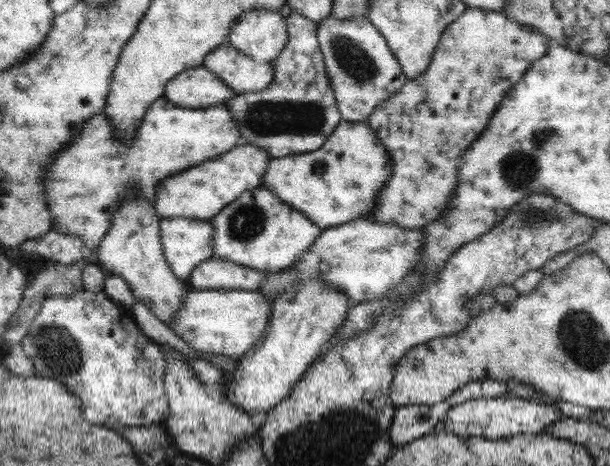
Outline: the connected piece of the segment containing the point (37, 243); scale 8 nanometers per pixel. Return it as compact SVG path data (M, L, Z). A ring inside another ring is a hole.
M50 227L42 236L26 239L18 250L28 254L41 255L62 265L73 264L90 252L74 235L62 235L56 227Z

